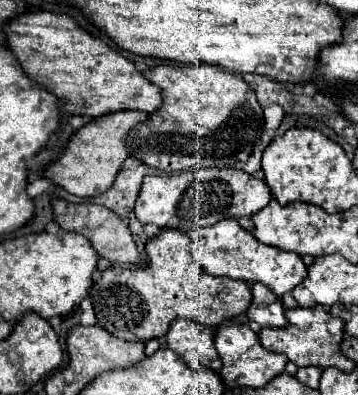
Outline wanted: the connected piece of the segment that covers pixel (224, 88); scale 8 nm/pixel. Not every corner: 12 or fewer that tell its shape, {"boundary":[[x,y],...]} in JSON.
{"boundary":[[211,64],[143,72],[163,104],[127,134],[151,168],[239,168],[255,92]]}

